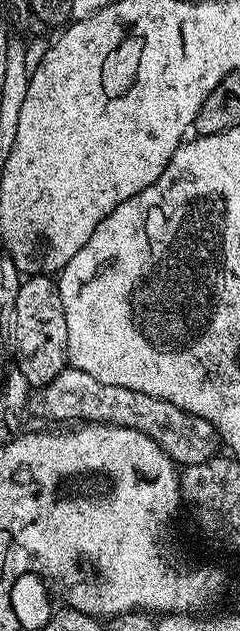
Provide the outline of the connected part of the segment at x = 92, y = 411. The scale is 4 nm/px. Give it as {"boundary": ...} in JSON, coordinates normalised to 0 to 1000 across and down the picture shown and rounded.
{"boundary":[[[296,578],[200,602],[200,609],[129,616],[108,650],[142,662],[242,669],[225,672],[429,669],[454,675],[567,678],[567,685],[600,685],[600,691],[650,697],[692,721],[758,742],[850,735],[917,719],[908,686],[867,666],[800,653],[767,653],[767,647],[733,647],[733,640],[700,634],[667,634],[550,615],[500,615],[500,609],[433,609],[433,602],[400,602],[400,596],[367,596],[367,590],[333,590]]]}

